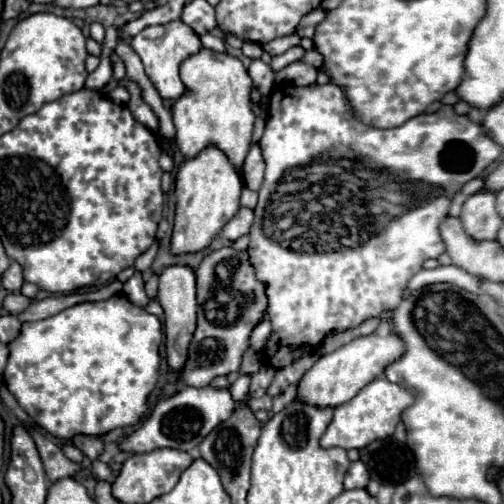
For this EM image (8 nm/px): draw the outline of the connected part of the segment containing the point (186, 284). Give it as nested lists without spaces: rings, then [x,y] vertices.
[[[170,265],[160,273],[158,283],[158,301],[164,309],[164,331],[166,331],[166,357],[172,371],[180,371],[186,355],[192,333],[196,329],[196,277],[188,265]]]

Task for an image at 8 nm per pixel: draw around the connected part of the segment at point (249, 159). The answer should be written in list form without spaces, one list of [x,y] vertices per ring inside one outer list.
[[[254,145],[250,149],[250,153],[246,155],[246,161],[242,167],[242,179],[244,179],[244,185],[248,189],[258,191],[262,185],[262,177],[264,177],[264,159],[262,159],[260,147]]]

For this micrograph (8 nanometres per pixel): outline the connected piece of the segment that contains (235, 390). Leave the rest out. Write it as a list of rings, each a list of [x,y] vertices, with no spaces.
[[[240,375],[230,387],[230,395],[234,401],[245,401],[248,399],[249,387],[250,387],[251,376],[249,375]]]

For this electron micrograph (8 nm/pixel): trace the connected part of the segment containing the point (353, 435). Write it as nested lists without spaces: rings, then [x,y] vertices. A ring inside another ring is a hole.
[[[376,377],[368,383],[354,399],[334,409],[334,417],[320,439],[322,449],[342,447],[342,449],[362,449],[376,439],[392,437],[396,425],[400,423],[400,415],[406,407],[410,407],[414,397],[400,385],[390,383],[386,377]]]

